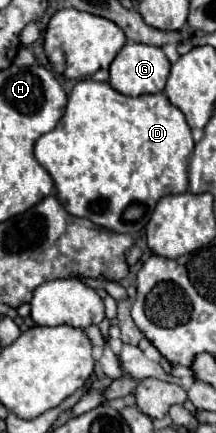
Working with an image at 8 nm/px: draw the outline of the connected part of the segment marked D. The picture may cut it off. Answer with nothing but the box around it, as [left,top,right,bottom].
[35,79,191,237]

